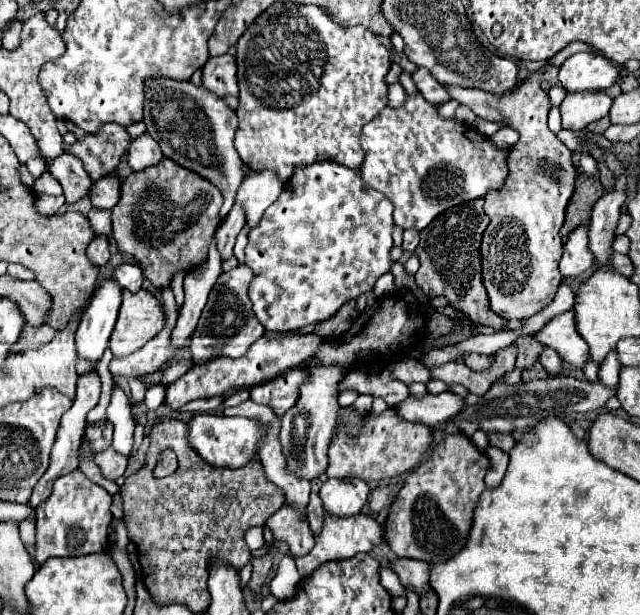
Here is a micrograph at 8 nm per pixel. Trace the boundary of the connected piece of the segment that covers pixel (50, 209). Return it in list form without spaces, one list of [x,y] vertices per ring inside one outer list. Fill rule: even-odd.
[[[36,193],[36,211],[40,215],[56,215],[56,211],[64,205],[64,199],[56,199],[52,195]]]

